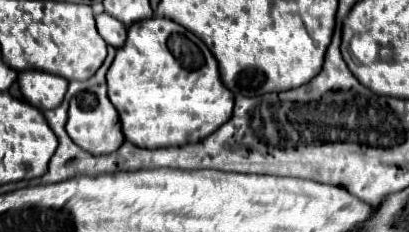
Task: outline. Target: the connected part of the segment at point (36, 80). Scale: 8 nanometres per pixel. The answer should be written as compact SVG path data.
M22 71L18 73L18 85L30 105L46 111L62 103L68 81L46 71Z

